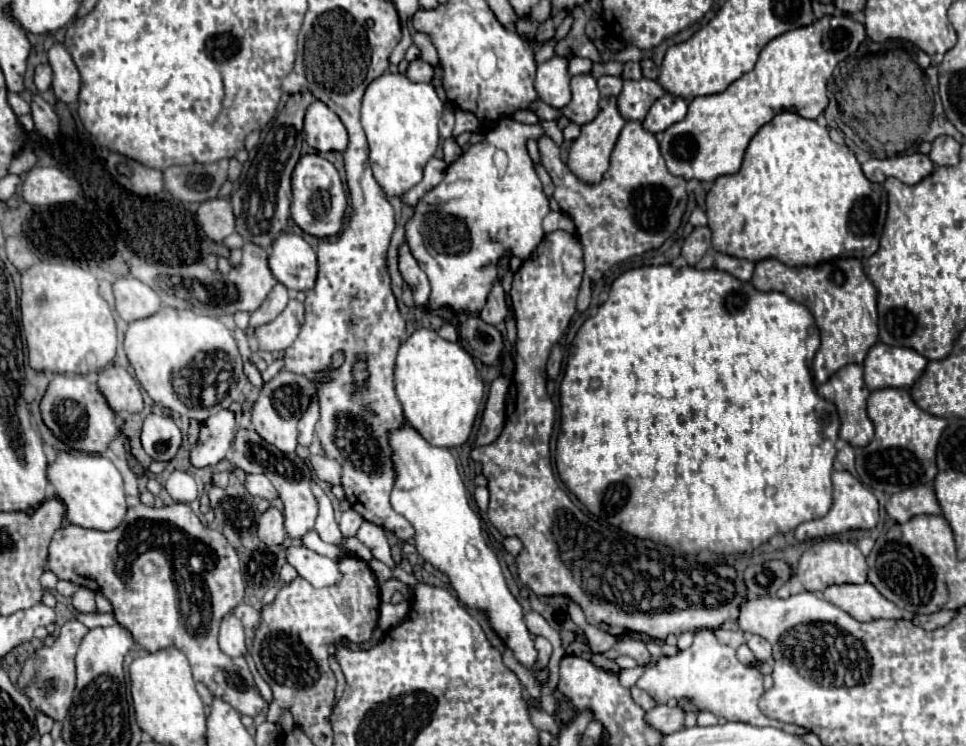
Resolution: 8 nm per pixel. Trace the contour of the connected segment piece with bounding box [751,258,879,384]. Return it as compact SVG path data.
M767 258L755 264L755 274L751 284L761 292L781 292L787 298L807 306L811 310L815 324L821 332L821 346L813 360L813 378L817 384L827 382L831 374L839 368L855 362L861 364L865 360L867 350L877 342L877 292L869 278L863 272L861 260L857 258L841 258L823 262L819 266L801 266L789 268L775 258Z

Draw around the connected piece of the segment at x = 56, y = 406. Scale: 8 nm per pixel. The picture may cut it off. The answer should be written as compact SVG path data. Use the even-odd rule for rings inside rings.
M55 374L47 386L47 392L41 398L41 416L45 426L59 438L65 446L79 452L101 454L107 450L109 442L113 442L125 424L123 416L113 412L101 394L99 386L87 376L65 376Z

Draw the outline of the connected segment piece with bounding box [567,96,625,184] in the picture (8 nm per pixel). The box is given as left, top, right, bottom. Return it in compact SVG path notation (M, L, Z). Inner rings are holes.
M609 96L609 98L601 98L599 102L599 114L593 122L581 126L581 134L579 138L571 144L569 148L569 158L567 158L567 166L569 170L581 180L581 182L587 182L587 184L595 184L603 178L607 166L609 166L609 156L611 156L611 150L619 138L619 132L623 130L625 126L625 120L623 116L619 114L617 110L617 100L615 96Z

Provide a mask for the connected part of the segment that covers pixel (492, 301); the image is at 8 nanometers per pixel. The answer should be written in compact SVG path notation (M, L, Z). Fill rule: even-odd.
M497 278L491 286L491 292L487 296L487 302L481 310L481 318L487 322L487 324L499 324L503 322L507 316L507 306L505 306L505 292L503 292L503 286L501 286L501 280Z

